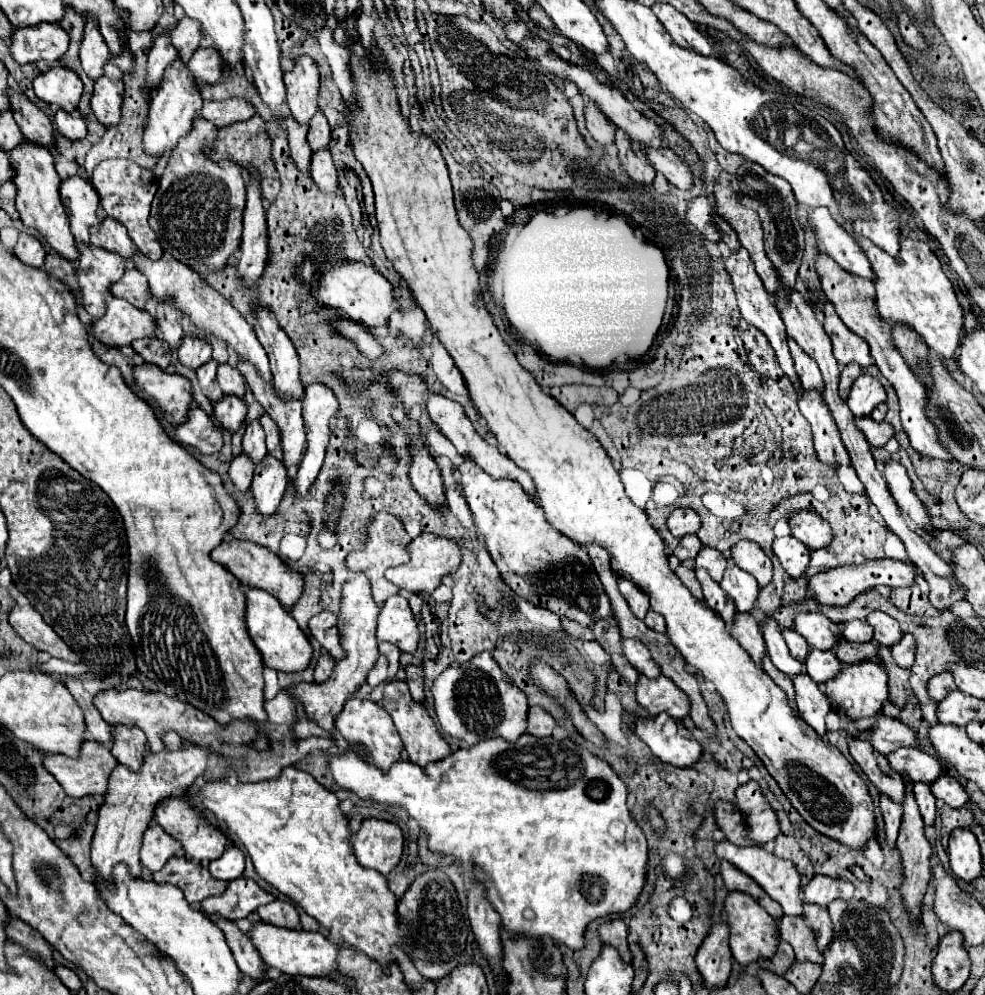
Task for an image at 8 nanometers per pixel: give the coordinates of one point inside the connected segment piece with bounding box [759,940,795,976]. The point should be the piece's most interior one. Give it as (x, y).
(779, 964)

